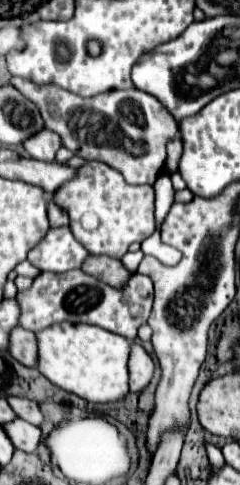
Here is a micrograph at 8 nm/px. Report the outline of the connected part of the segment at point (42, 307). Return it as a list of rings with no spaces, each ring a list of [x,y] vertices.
[[[73,269],[67,273],[39,273],[33,285],[27,291],[17,293],[17,303],[21,309],[19,325],[29,331],[41,331],[53,323],[71,321],[71,323],[89,323],[103,327],[115,335],[121,335],[129,341],[137,339],[139,325],[147,323],[151,305],[153,305],[153,283],[147,275],[133,273],[125,287],[111,287],[97,277]]]

